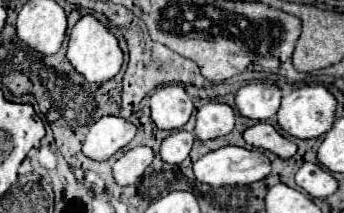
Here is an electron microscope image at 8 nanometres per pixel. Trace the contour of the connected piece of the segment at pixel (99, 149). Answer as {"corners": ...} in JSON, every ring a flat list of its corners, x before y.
{"corners":[[101,117,89,127,81,151,93,161,107,161,135,137,135,131,135,125,121,117]]}

